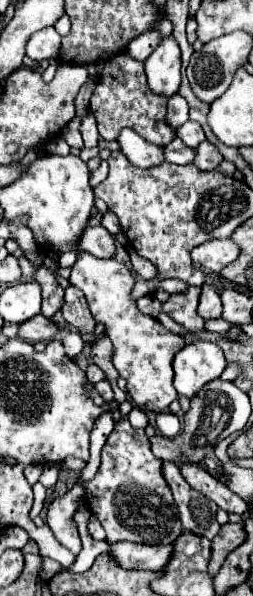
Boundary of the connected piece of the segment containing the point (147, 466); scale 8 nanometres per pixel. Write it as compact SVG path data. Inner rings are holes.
M120 416L102 448L98 474L86 482L86 500L98 514L108 542L130 540L140 544L172 544L182 534L178 508L162 476L162 460L152 450L146 432L132 428L128 418Z

